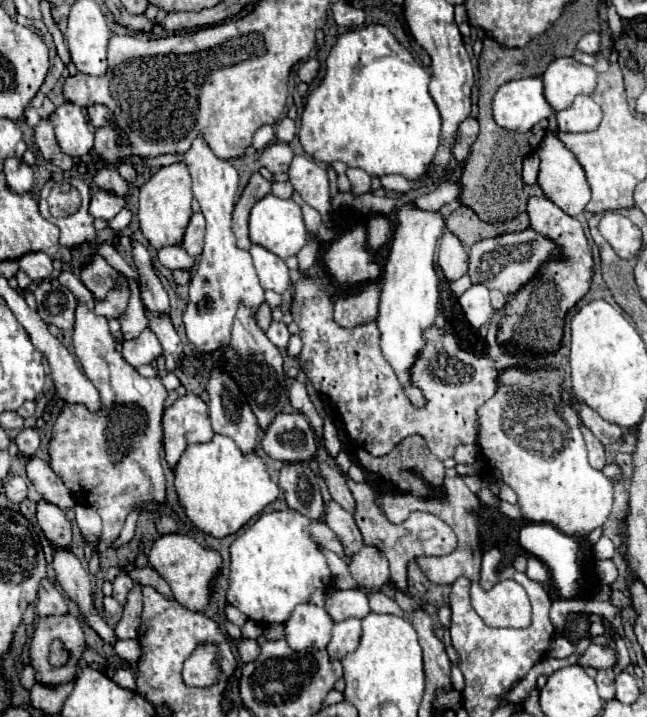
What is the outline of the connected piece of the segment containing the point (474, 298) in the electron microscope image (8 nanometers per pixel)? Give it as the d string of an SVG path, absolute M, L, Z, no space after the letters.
M472 284L460 298L458 298L466 320L474 326L480 328L484 322L490 320L492 316L492 306L490 306L490 290L484 284Z

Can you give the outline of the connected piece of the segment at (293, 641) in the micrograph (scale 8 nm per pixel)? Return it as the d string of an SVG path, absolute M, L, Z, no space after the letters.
M306 602L294 608L292 616L284 626L286 626L286 640L290 648L312 650L312 648L328 646L332 638L334 620L330 618L324 606Z

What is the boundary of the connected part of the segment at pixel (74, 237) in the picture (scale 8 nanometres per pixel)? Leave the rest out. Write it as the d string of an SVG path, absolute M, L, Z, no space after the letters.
M70 178L70 184L82 196L82 204L80 204L76 214L64 216L64 218L54 218L50 214L48 202L46 202L48 192L50 192L50 184L46 184L42 188L38 204L40 204L40 214L60 228L60 244L64 244L66 248L72 250L72 248L78 248L82 244L94 242L96 240L96 228L94 228L94 218L88 212L88 208L90 208L90 188L88 188L88 184L84 180L80 180L80 178Z

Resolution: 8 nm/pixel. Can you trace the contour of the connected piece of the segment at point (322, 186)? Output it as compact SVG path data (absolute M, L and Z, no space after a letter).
M294 156L290 170L290 182L302 200L320 212L324 220L330 220L332 204L330 204L330 180L324 166L318 166L308 156Z

